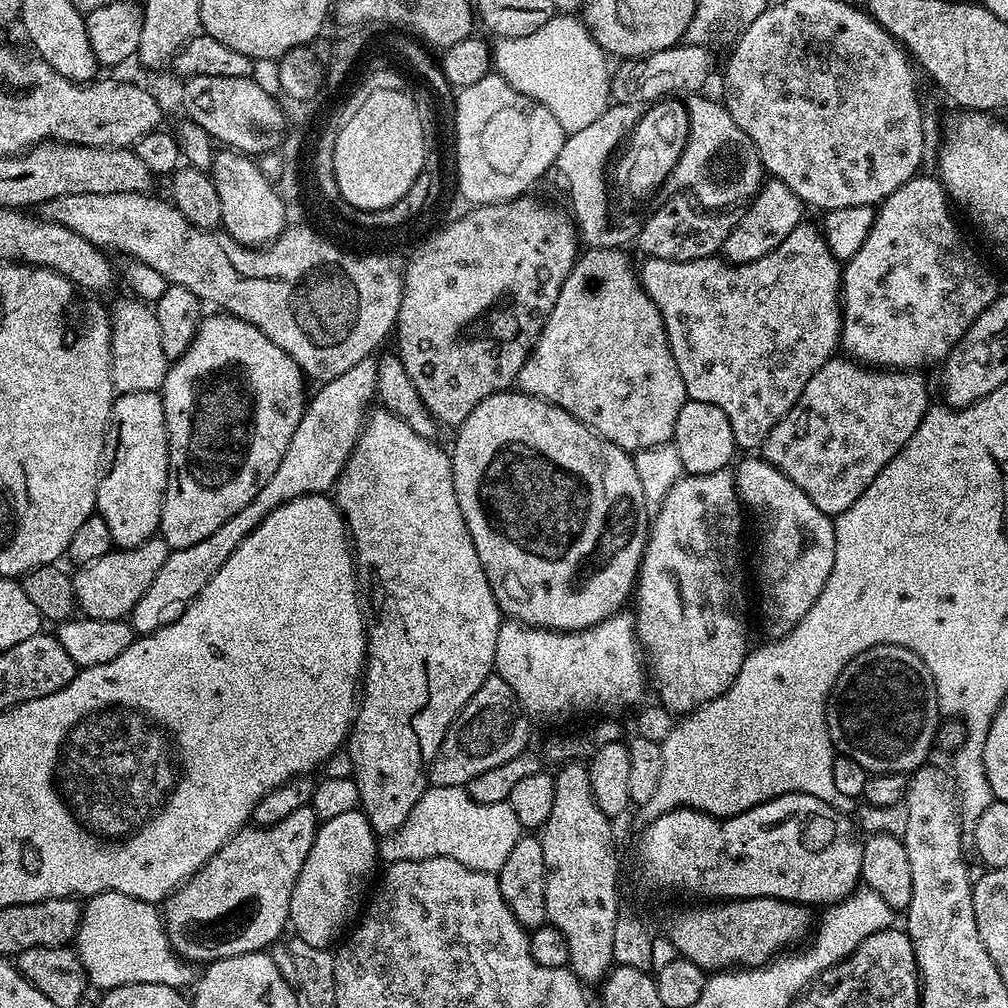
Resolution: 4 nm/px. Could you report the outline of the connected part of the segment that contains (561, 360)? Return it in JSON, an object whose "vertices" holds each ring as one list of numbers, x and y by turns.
{"vertices":[[589,247,588,253,577,259,566,282,562,282,558,302,554,302,536,347,516,375,516,384,519,391,566,410,566,414,578,418,578,422,614,442,614,446,635,454,642,448,671,441,678,410,682,410,688,395,666,338,662,314,640,285,631,258,620,248,604,247]]}

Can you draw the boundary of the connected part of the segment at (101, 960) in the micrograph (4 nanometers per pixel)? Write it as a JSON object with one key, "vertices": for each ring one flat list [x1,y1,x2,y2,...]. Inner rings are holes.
{"vertices":[[121,892,87,897,80,914,74,947,93,989,107,990,127,984,161,984,181,990,193,983,193,965,176,955,164,933,162,912,155,904]]}

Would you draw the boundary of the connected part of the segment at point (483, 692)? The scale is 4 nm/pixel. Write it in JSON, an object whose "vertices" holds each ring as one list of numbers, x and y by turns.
{"vertices":[[495,674,489,676,486,682,470,698,470,702,462,711,456,715,456,720,448,728,448,733,442,738,442,746,438,754,433,758,432,763,427,765,428,783,432,786,454,786,455,788,465,787,478,774,486,774,486,770,493,766,502,766,510,758,514,758,518,753,525,751,528,744,528,720,529,713,525,712,520,705,520,700,510,690,510,686]]}

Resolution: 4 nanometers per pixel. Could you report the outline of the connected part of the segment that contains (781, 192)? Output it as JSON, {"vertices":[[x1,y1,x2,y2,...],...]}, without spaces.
{"vertices":[[768,178,744,210,744,217,733,223,722,249,723,259,733,264,754,262,770,254,770,250,774,250,778,242,786,242,786,234,790,234,790,230,794,230,805,219,806,205,798,198,798,194,794,194,794,190,790,190,790,186,786,186,786,182]]}

